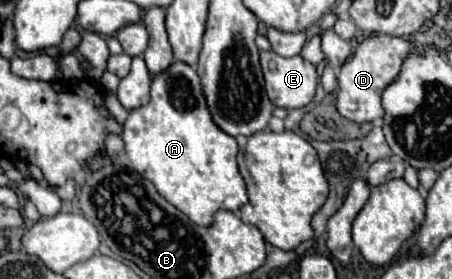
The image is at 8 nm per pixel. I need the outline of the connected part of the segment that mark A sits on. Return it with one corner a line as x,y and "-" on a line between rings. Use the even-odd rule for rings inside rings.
174,62
154,78
150,102
128,114
122,140
134,170
146,176
146,180
150,180
170,204
194,220
194,224
210,226
214,212
238,212
248,204
246,184
236,166
238,144
212,122
200,78
192,66

